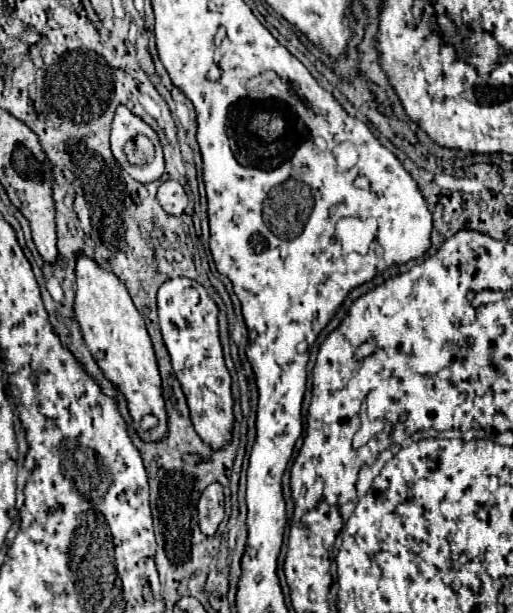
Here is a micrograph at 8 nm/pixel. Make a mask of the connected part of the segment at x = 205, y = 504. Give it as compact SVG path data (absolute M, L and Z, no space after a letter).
M221 484L207 486L199 500L199 524L203 534L213 536L217 532L217 526L225 516L223 506L225 506L225 496Z

